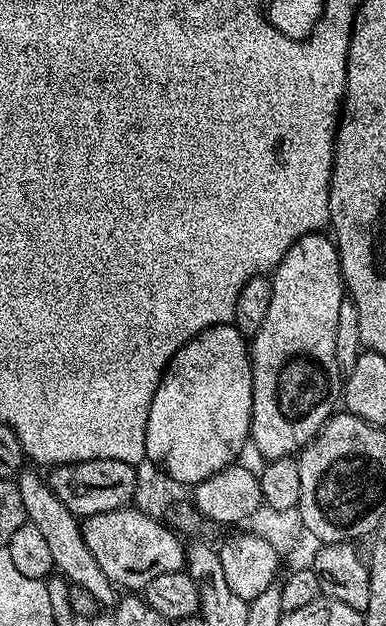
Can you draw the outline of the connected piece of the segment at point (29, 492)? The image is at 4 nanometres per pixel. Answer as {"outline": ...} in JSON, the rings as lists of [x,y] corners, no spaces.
{"outline":[[[21,471],[16,485],[22,494],[22,506],[26,506],[27,523],[38,526],[38,531],[48,543],[53,569],[57,573],[61,572],[68,584],[77,584],[82,586],[82,590],[94,594],[94,598],[102,606],[115,605],[118,599],[117,589],[106,578],[106,574],[102,574],[98,562],[94,562],[94,554],[90,554],[90,550],[87,549],[80,529],[81,521],[69,508],[62,506],[62,502],[58,502],[43,475],[39,476],[36,472],[28,471]]]}

